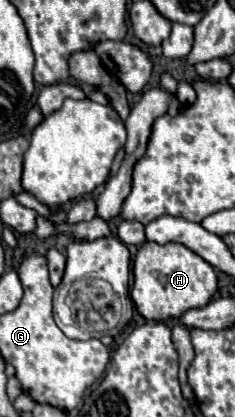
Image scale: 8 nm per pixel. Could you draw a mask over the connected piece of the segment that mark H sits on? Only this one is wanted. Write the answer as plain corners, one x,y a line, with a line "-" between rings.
156,242
142,244
142,248
136,254
132,272
134,272
134,286
130,290
132,302
136,304
138,314
152,322
180,318
186,310
206,306
216,294
214,268
204,258
176,242
164,246

